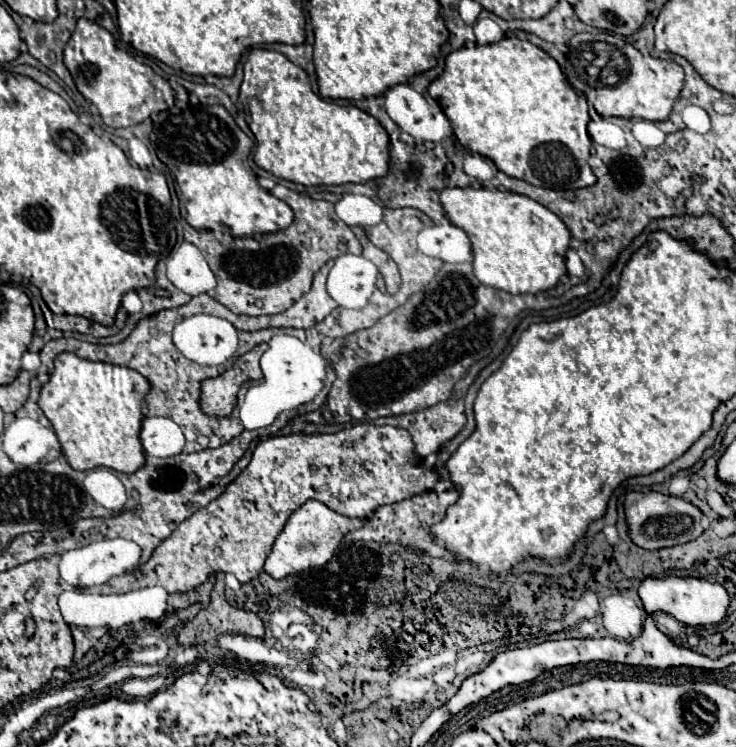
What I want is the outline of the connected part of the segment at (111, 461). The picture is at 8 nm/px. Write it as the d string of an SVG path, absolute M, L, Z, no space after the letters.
M63 352L55 358L55 370L49 382L43 384L37 404L53 424L61 450L73 470L105 466L131 474L145 462L139 430L147 390L149 382L131 368L91 362L73 352Z

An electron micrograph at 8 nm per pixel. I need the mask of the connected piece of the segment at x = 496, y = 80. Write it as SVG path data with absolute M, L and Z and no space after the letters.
M503 38L495 44L459 48L447 56L445 70L431 82L429 94L451 120L459 144L487 156L507 176L551 190L577 190L597 182L589 166L593 140L587 132L590 120L587 101L571 88L557 60L535 44L519 38Z

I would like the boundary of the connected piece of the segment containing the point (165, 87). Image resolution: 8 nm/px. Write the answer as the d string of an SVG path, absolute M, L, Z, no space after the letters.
M77 20L77 28L65 46L63 60L77 84L77 90L87 102L97 106L103 122L111 128L141 124L153 112L167 110L173 104L173 90L169 82L157 76L149 66L119 50L115 46L115 38L93 20Z

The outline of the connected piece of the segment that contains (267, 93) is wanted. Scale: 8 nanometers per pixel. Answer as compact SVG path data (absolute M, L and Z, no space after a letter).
M253 48L249 52L239 98L243 102L245 120L257 140L253 160L259 168L277 178L291 180L303 186L333 186L375 180L385 176L389 170L389 134L385 132L385 128L357 106L337 106L335 102L321 100L317 94L313 94L307 72L281 52L265 48Z

